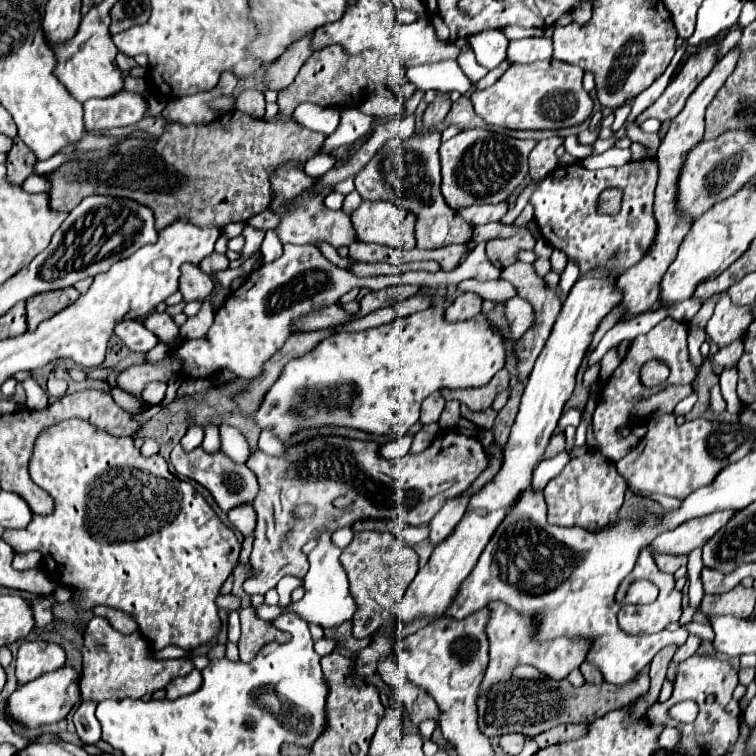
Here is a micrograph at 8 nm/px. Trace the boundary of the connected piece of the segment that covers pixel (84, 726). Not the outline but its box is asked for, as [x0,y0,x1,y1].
[73,703,101,743]

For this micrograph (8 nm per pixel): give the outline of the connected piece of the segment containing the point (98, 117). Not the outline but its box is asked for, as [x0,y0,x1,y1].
[83,91,147,131]

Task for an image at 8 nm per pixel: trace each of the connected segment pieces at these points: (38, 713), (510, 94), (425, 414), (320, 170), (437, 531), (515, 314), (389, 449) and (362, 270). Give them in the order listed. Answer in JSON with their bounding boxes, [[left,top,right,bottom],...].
[[7,665,81,727],[471,59,593,129],[421,393,445,425],[305,153,337,177],[429,491,475,545],[505,295,535,339],[380,434,415,460],[351,263,401,277]]

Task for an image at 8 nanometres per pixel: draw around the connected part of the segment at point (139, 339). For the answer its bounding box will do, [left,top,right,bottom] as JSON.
[113,319,159,353]

